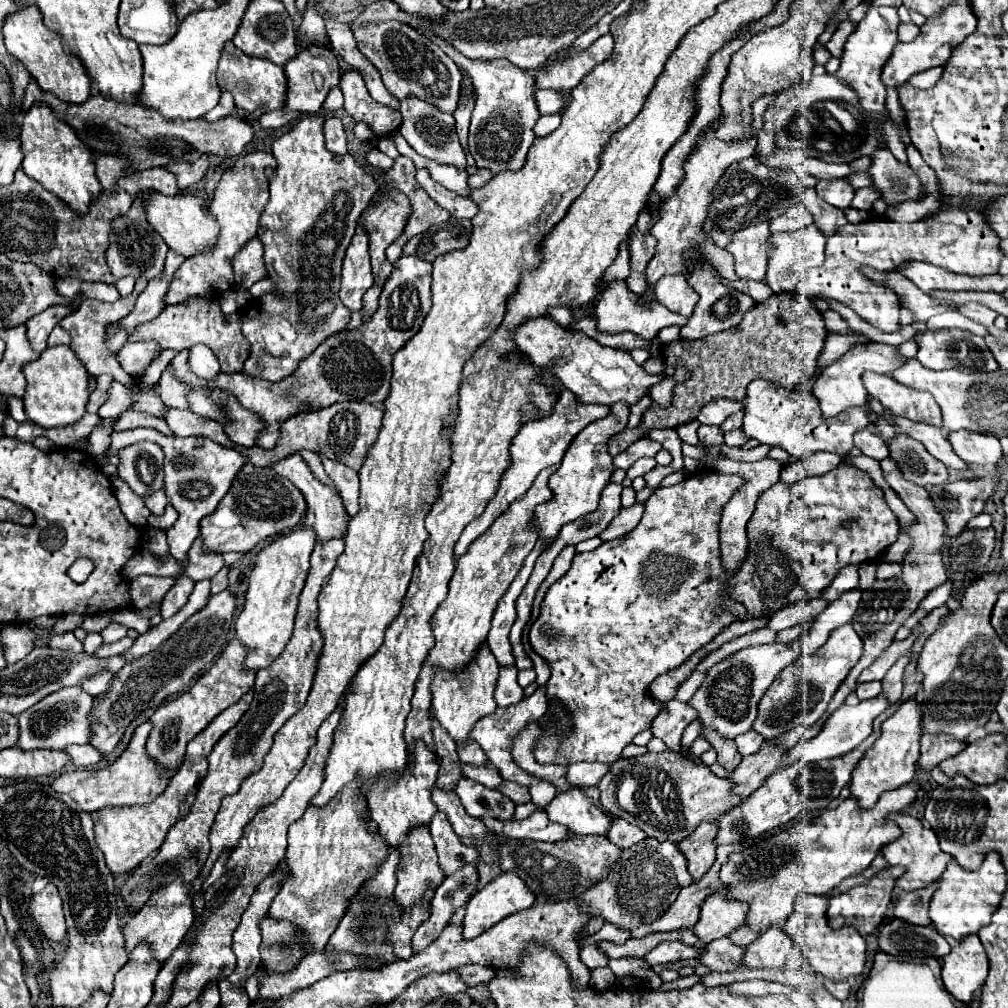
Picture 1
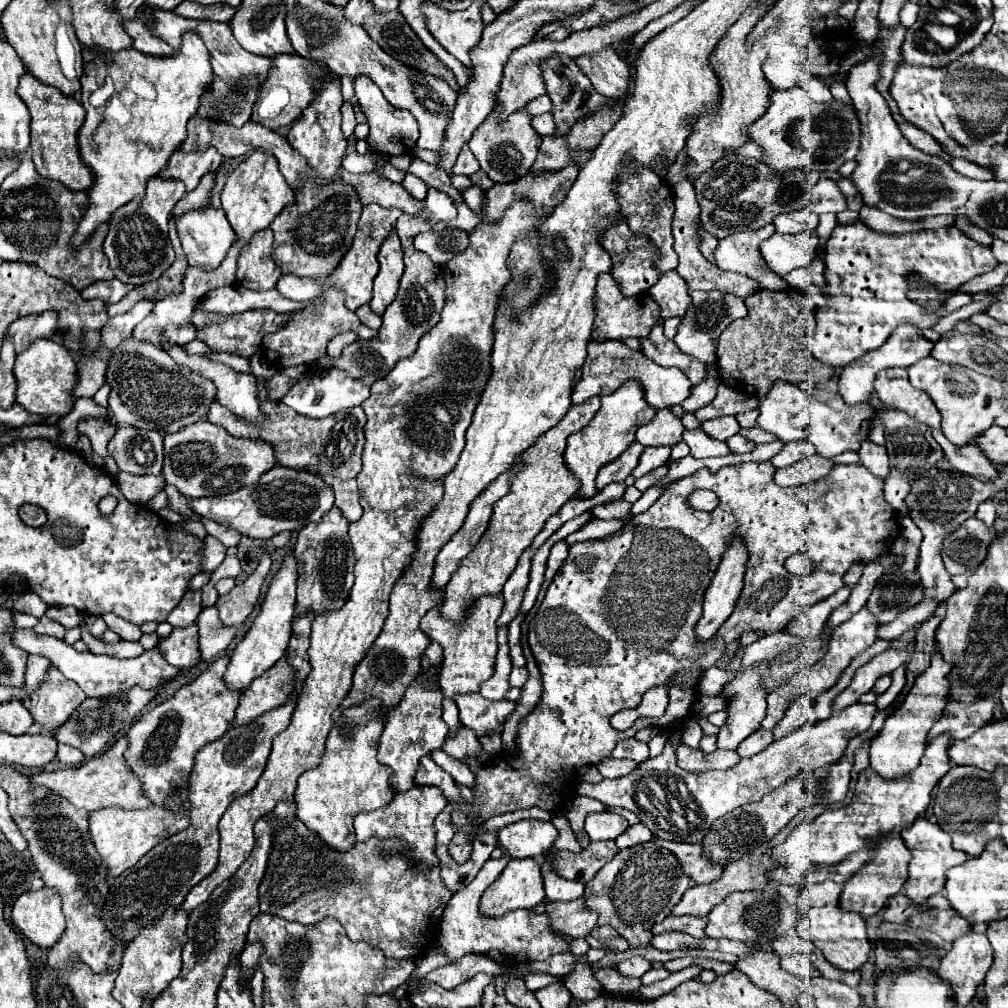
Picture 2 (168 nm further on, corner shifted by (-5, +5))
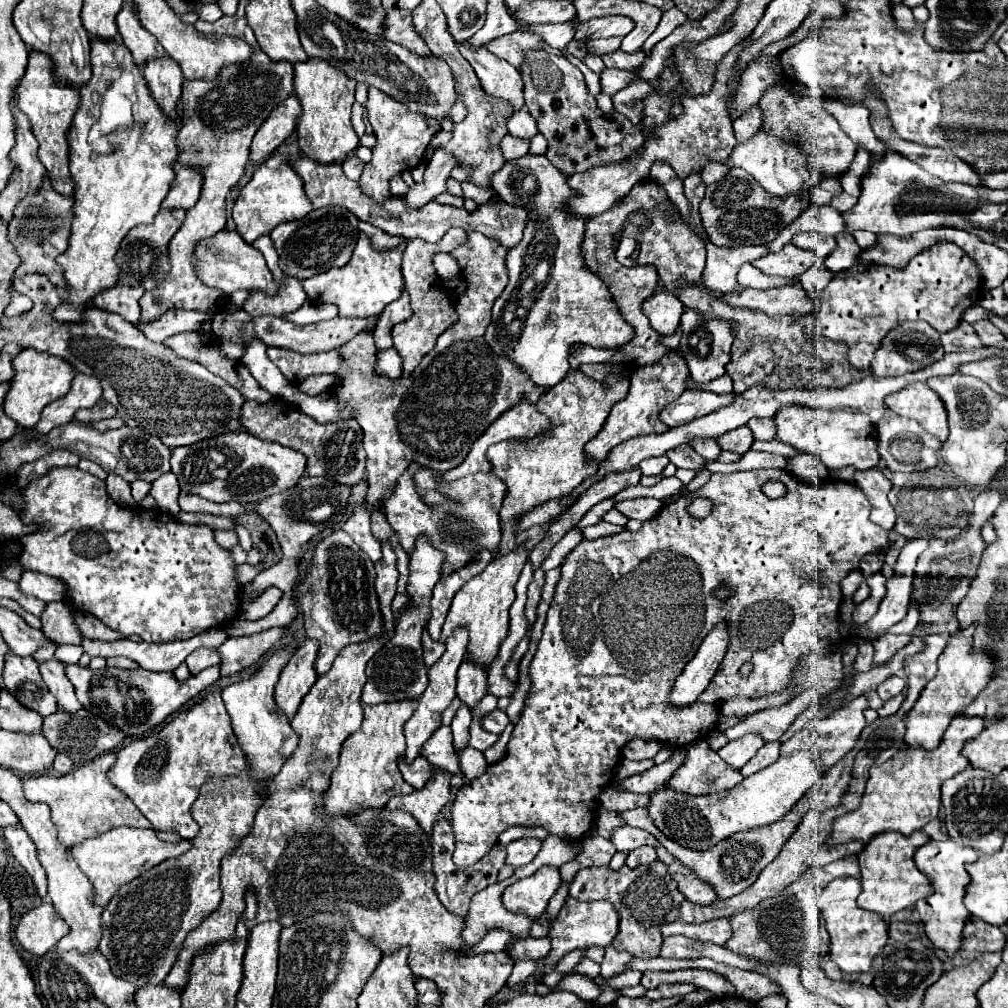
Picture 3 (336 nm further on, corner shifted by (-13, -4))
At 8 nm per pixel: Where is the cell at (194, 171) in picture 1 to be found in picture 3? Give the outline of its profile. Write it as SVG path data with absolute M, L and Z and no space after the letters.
M177 163L173 171L175 181L167 197L163 199L161 209L191 209L201 193L201 175L199 171L193 171L191 167L185 167L181 163Z

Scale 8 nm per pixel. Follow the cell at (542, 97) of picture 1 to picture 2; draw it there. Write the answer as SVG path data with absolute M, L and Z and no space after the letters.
M545 94L545 96L535 98L533 102L529 102L529 104L527 104L527 112L529 112L529 114L533 114L533 116L539 116L539 114L551 112L551 108L553 108L553 102L549 102L549 96L547 96L547 94Z

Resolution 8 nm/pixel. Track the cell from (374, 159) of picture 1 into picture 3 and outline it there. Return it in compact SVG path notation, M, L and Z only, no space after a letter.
M349 155L349 157L341 163L341 167L345 169L345 175L347 175L349 179L353 179L353 181L357 181L357 179L361 177L361 173L363 173L363 161L361 161L357 155Z

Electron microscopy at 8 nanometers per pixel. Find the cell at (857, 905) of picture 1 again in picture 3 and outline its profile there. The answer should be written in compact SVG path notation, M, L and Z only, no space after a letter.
M895 831L875 835L865 851L859 855L859 867L861 867L861 895L857 899L859 907L867 911L875 911L883 915L885 919L893 913L913 907L919 899L925 899L933 895L933 887L929 879L915 867L913 855L919 847L929 843L931 837L923 831L917 831L913 835L897 835Z

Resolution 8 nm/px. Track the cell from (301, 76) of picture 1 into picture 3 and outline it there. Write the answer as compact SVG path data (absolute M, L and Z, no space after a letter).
M291 95L285 103L281 103L273 113L267 117L267 121L259 127L259 131L253 137L249 163L259 165L263 163L297 127L297 115L301 113L301 105L295 95Z

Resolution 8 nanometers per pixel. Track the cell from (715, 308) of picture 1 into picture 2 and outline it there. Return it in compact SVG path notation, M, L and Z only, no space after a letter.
M711 290L711 292L691 292L693 304L689 306L687 314L681 318L681 326L675 336L675 344L685 352L695 358L699 358L703 364L713 364L715 362L715 348L717 348L717 338L721 332L737 318L747 316L747 308L743 298L737 298L735 294L725 294L721 290Z

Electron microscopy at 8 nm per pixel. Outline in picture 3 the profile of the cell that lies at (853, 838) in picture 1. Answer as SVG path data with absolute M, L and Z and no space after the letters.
M957 713L939 747L933 751L915 749L915 747L903 747L883 765L871 767L871 777L865 785L865 793L861 799L859 809L837 817L833 825L833 833L829 837L829 843L847 843L853 839L861 839L863 843L869 843L869 839L883 831L899 831L903 835L911 835L913 831L923 829L929 821L933 821L941 807L941 785L943 781L955 777L967 767L967 759L961 755L963 743L975 735L979 735L985 727L985 721L981 717L967 717L965 713Z

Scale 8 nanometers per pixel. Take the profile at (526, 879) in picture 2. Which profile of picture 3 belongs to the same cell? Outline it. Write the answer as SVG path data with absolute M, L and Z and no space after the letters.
M541 867L537 873L507 887L503 903L509 911L523 913L527 917L537 917L547 909L549 899L557 893L559 885L561 885L559 869Z

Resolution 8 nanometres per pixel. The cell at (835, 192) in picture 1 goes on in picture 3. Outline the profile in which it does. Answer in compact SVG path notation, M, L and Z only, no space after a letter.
M809 205L789 227L785 227L767 247L769 251L779 251L785 243L791 241L793 235L801 233L801 231L819 231L819 233L827 233L831 237L835 237L837 233L845 231L845 221L841 217L839 211L835 211L833 207L825 205L825 207L817 207L817 205Z

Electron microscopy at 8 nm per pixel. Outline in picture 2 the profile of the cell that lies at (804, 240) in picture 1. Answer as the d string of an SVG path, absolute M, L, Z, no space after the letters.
M815 230L801 234L775 232L761 242L761 256L779 276L789 274L795 268L809 266L819 256L819 236Z

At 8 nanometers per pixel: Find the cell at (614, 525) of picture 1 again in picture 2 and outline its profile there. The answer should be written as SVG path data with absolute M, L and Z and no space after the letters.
M617 500L615 504L601 504L593 508L593 516L599 520L623 520L631 514L631 504L627 500Z

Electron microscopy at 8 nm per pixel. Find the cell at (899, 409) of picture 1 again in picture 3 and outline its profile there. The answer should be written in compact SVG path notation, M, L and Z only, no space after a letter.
M915 383L899 393L889 395L885 399L885 405L901 417L919 421L939 441L947 439L949 429L947 429L945 405L941 403L941 397L925 383Z

